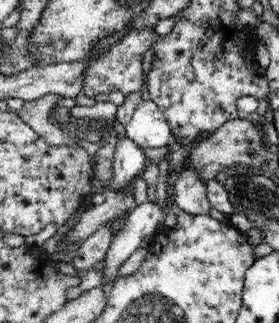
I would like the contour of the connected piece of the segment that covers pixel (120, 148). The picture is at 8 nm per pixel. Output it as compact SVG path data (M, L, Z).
M127 135L119 136L114 148L114 164L112 164L114 176L111 180L111 188L120 190L128 182L132 182L138 176L141 177L148 163L150 160L142 148Z

